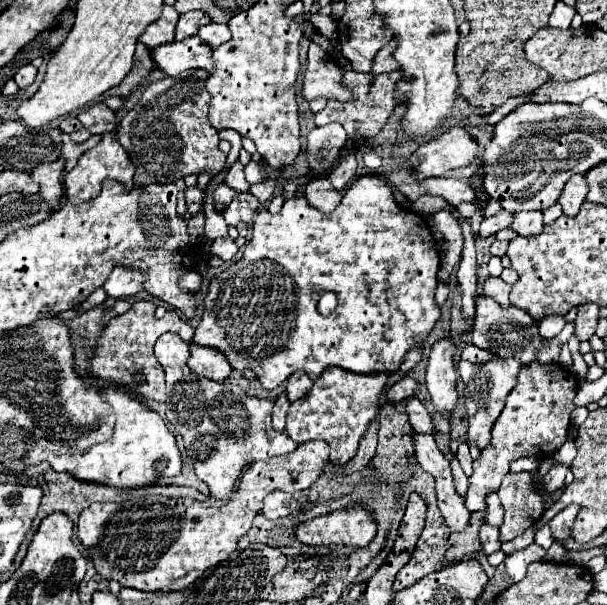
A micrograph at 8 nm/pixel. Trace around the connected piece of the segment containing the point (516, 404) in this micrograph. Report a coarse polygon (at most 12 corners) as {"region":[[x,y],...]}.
{"region":[[530,363],[474,461],[464,503],[484,509],[508,463],[566,441],[576,377]]}

